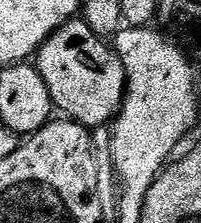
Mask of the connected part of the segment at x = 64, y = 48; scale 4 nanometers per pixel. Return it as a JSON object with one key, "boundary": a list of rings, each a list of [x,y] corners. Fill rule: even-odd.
{"boundary":[[[83,20],[65,22],[41,46],[35,55],[37,71],[47,84],[54,107],[61,110],[66,119],[78,122],[86,128],[104,127],[116,119],[117,111],[125,98],[125,69],[117,59],[116,49],[106,39],[100,38]]]}

